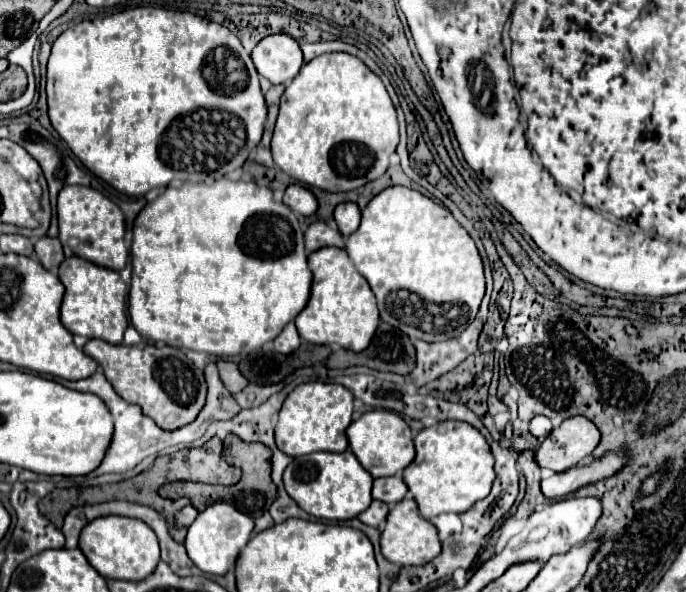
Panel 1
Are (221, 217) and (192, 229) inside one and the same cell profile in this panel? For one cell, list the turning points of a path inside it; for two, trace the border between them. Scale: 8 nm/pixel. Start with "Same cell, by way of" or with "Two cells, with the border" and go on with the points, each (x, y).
Same cell, by way of (208, 227)

